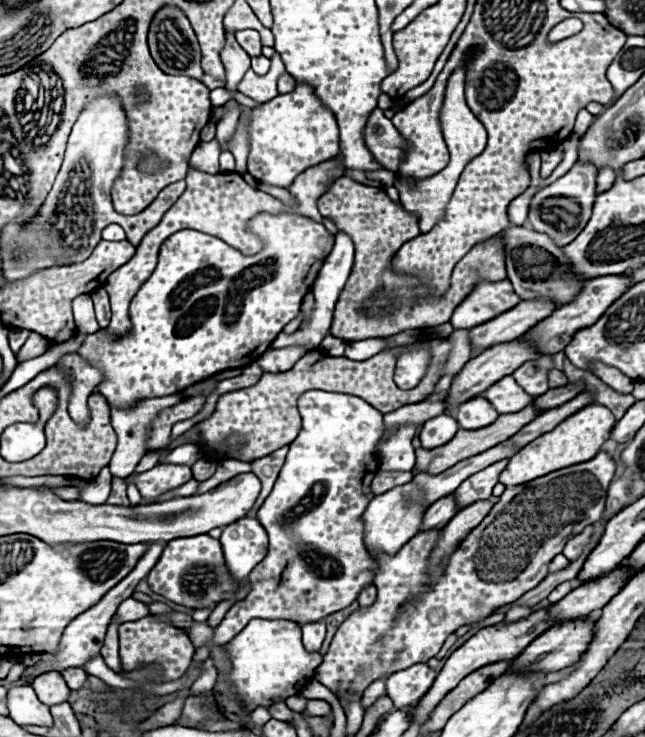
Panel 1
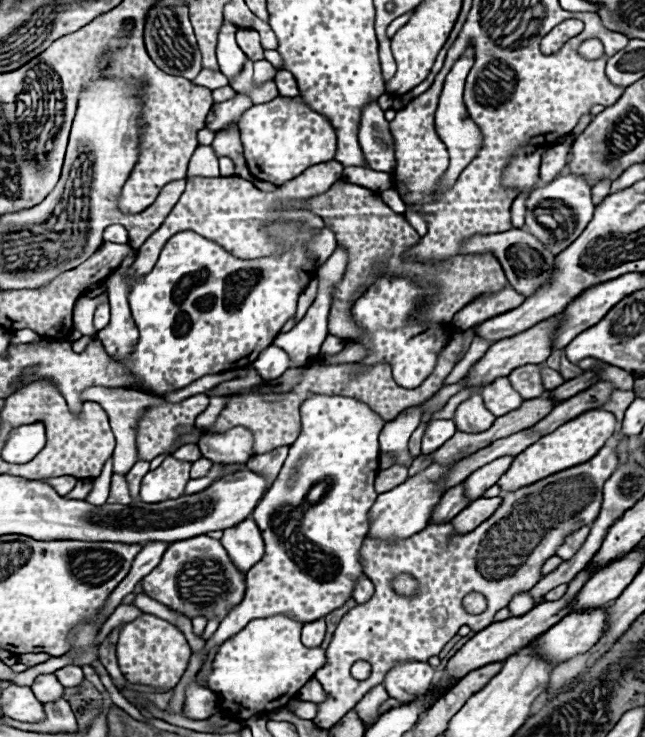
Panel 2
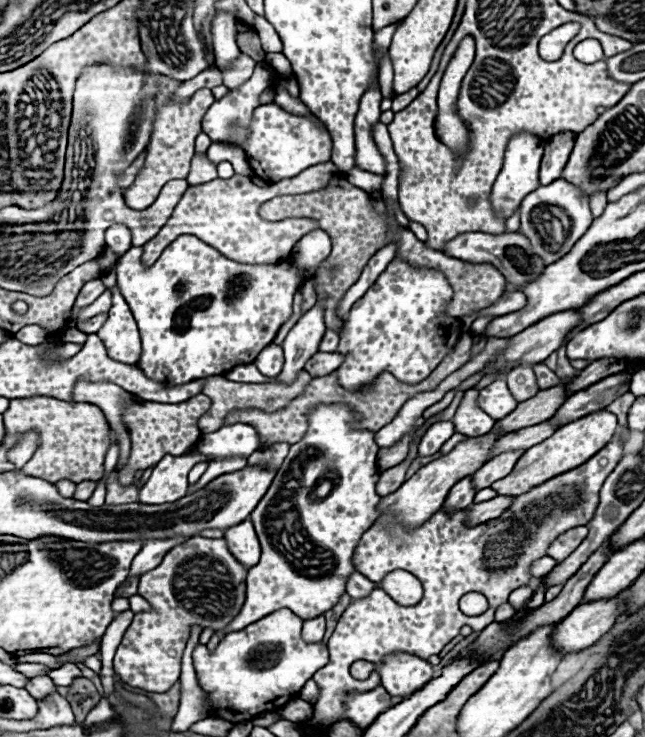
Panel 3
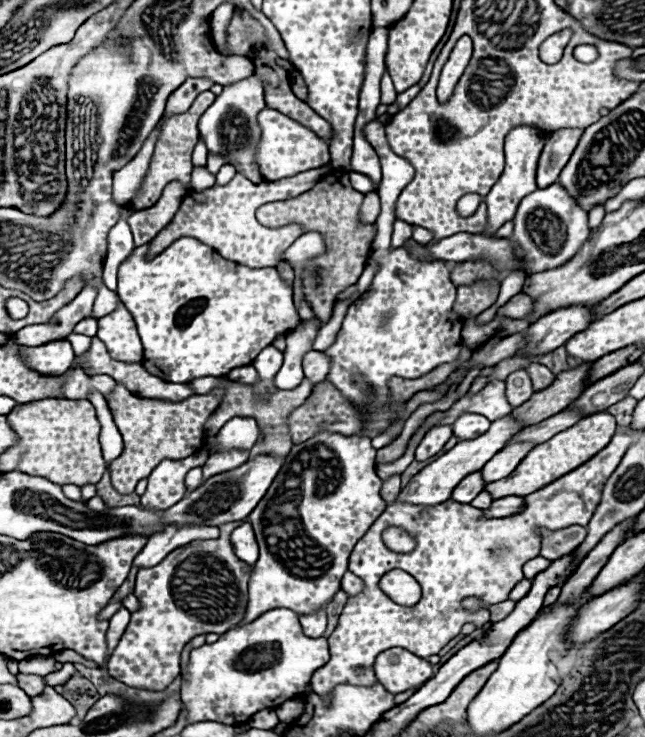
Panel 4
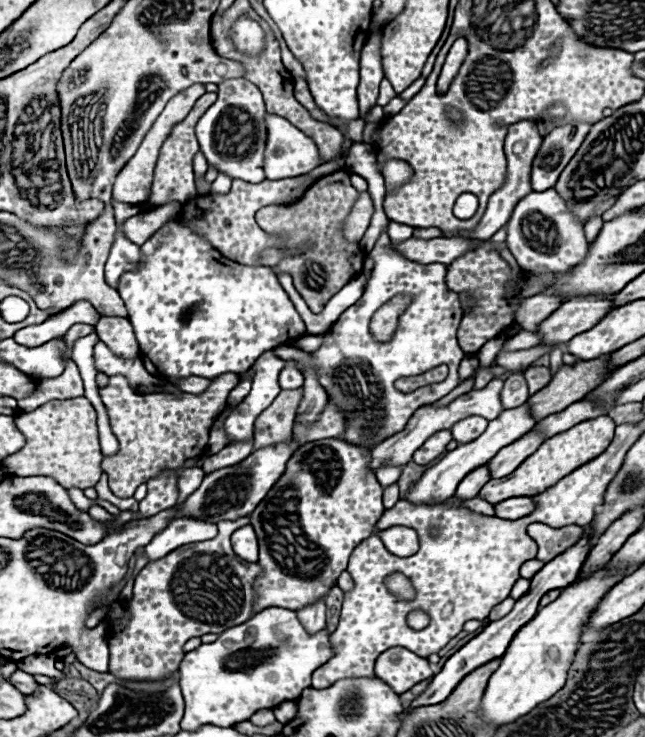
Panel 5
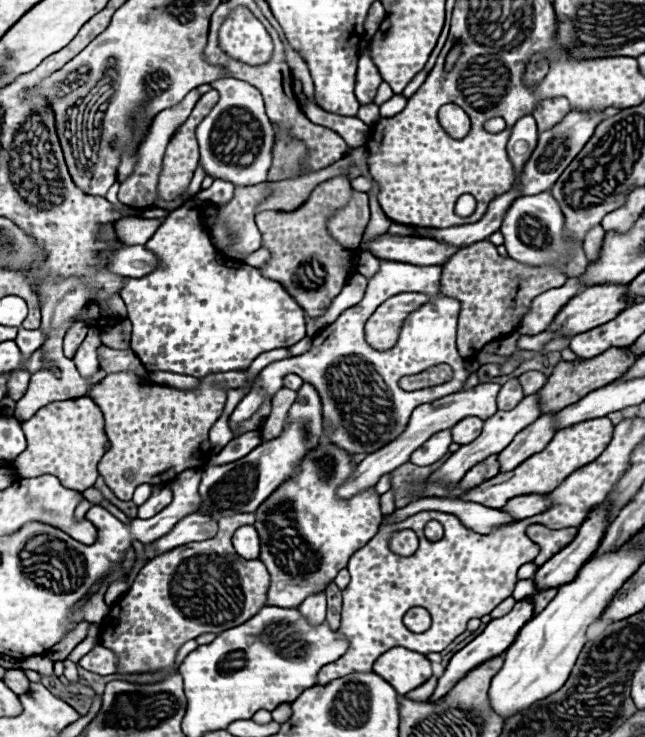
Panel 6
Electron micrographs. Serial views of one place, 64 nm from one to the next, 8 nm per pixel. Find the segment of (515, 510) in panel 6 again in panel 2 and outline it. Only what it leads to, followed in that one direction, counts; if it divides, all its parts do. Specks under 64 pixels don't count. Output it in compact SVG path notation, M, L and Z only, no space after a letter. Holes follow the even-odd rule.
M496 496L496 498L478 498L474 502L470 502L454 520L452 520L452 528L454 528L454 534L460 536L460 534L466 534L470 532L472 528L476 528L478 524L482 524L484 520L488 520L494 510L500 506L502 498Z

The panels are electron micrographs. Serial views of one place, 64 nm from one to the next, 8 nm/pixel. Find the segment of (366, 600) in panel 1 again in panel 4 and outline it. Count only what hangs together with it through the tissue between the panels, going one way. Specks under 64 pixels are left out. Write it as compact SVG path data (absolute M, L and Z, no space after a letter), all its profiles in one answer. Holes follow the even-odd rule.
M346 572L344 578L342 578L342 590L344 590L348 596L356 596L358 592L364 590L364 582L362 582L358 576L354 576L352 572Z

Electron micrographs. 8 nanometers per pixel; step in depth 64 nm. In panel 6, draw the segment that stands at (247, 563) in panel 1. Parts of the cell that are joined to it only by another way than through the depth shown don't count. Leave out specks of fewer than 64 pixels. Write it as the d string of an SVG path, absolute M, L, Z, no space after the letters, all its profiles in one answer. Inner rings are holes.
M240 526L232 536L232 544L234 544L234 550L238 556L242 556L246 560L258 558L260 540L258 540L258 532L254 526Z

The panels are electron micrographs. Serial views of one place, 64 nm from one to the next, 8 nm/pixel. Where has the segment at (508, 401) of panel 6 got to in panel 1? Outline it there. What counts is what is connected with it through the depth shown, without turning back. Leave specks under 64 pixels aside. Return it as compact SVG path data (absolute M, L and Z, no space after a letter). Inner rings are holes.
M544 354L536 360L528 360L526 364L522 364L520 368L514 370L514 378L516 382L530 394L530 396L540 396L544 392L548 392L548 372L554 368L554 360L552 356Z

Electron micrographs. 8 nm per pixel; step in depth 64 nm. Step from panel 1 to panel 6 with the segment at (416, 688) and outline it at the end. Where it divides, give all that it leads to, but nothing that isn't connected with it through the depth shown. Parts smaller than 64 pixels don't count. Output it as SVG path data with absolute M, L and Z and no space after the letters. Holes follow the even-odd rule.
M402 646L384 652L374 662L374 672L382 676L388 684L392 684L400 696L414 690L432 676L430 660Z

